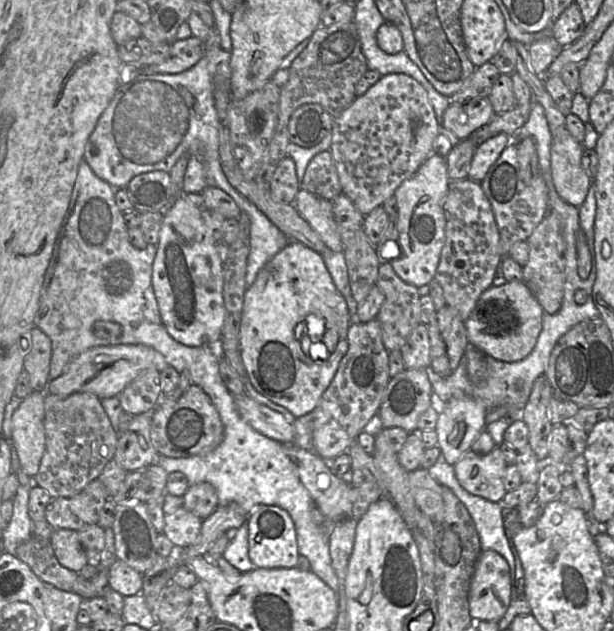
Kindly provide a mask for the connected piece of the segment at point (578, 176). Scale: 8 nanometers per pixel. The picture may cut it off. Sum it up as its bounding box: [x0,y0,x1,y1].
[552,126,591,207]

